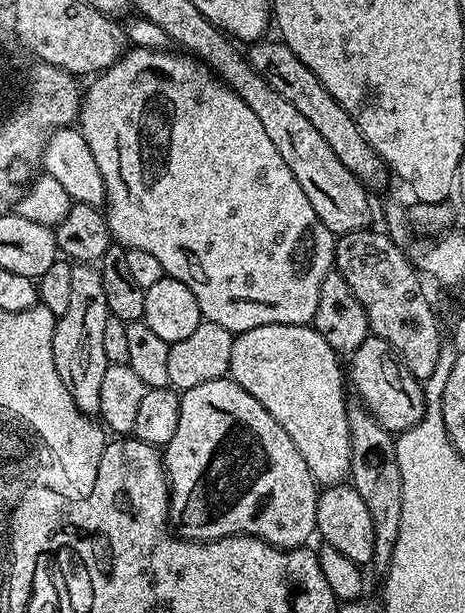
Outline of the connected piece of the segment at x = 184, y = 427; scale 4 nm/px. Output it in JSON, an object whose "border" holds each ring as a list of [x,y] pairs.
{"border":[[[226,377],[226,378],[223,378],[223,379],[216,379],[216,380],[215,380],[215,381],[206,381],[206,382],[205,382],[205,384],[203,384],[203,385],[195,385],[195,389],[187,389],[187,390],[186,390],[186,391],[182,391],[182,392],[180,392],[180,397],[181,397],[181,404],[180,404],[180,405],[179,405],[179,426],[178,426],[178,428],[176,428],[176,429],[175,429],[175,437],[171,437],[171,441],[170,441],[170,442],[169,442],[169,443],[167,443],[167,444],[165,444],[165,446],[164,446],[164,448],[163,448],[163,458],[164,458],[164,460],[165,460],[165,476],[167,476],[167,477],[168,477],[168,478],[169,478],[169,522],[170,522],[170,524],[171,524],[171,527],[172,527],[172,530],[173,530],[173,531],[174,531],[174,532],[176,532],[176,534],[177,534],[177,535],[178,535],[178,536],[180,536],[180,538],[183,538],[183,539],[192,539],[192,540],[194,540],[194,541],[208,541],[208,540],[210,540],[210,539],[222,539],[222,538],[223,538],[223,537],[227,537],[227,536],[228,536],[228,535],[250,535],[250,536],[251,536],[251,537],[255,537],[255,538],[256,538],[256,539],[262,539],[262,540],[263,540],[263,541],[267,541],[267,542],[268,542],[268,543],[270,543],[270,545],[271,545],[271,546],[272,546],[272,547],[284,547],[284,548],[286,548],[286,549],[288,549],[288,548],[290,548],[290,547],[303,547],[303,546],[306,546],[306,544],[308,544],[308,543],[309,543],[309,542],[310,542],[310,541],[309,541],[309,540],[308,540],[308,539],[309,539],[309,538],[311,538],[311,537],[312,537],[312,538],[314,538],[314,535],[315,535],[315,532],[316,532],[316,530],[317,530],[317,497],[318,497],[318,494],[319,494],[319,484],[318,484],[318,483],[316,483],[316,481],[314,481],[314,480],[313,480],[313,474],[312,474],[312,473],[311,473],[311,469],[307,469],[307,461],[303,461],[303,453],[299,453],[299,449],[295,449],[295,441],[291,441],[291,437],[287,437],[287,429],[283,429],[283,425],[279,425],[279,421],[275,421],[275,417],[271,417],[271,413],[267,413],[267,409],[263,409],[263,405],[259,405],[259,401],[255,401],[255,397],[251,397],[251,393],[247,393],[247,389],[243,389],[243,388],[242,388],[242,387],[240,387],[240,385],[239,385],[239,384],[237,384],[237,383],[235,383],[235,382],[233,382],[233,380],[232,380],[232,378],[229,378],[229,377]]]}

